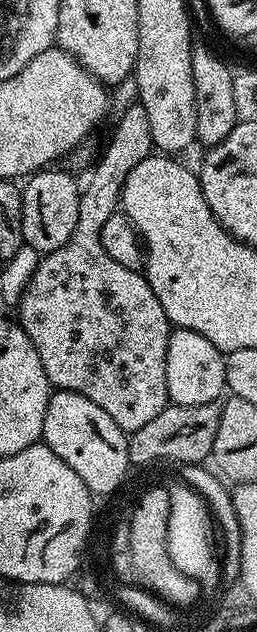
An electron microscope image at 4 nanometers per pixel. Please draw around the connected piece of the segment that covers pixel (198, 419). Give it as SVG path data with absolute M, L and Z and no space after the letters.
M171 403L148 426L140 426L129 437L130 463L150 464L153 460L179 460L179 465L202 464L211 459L216 442L216 430L220 430L222 404L201 404L200 406L180 406Z

